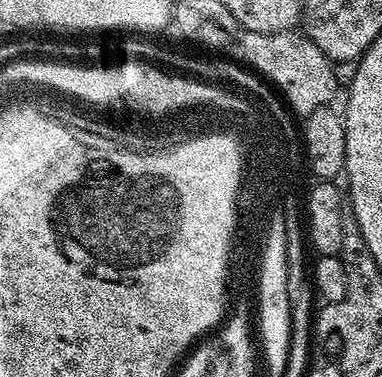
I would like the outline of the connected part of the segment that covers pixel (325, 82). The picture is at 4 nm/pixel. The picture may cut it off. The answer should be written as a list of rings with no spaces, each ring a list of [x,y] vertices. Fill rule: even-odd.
[[[247,30],[240,35],[240,46],[250,63],[245,62],[265,82],[275,87],[276,93],[294,115],[306,116],[320,106],[330,105],[334,101],[332,98],[339,88],[334,63],[309,38],[297,32],[264,34]]]

